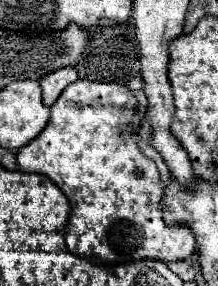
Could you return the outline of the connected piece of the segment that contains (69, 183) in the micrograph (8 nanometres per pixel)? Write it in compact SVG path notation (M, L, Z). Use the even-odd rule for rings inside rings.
M85 79L71 83L63 91L63 97L51 105L51 119L47 127L17 151L17 163L21 171L47 175L67 195L71 203L71 217L65 229L65 243L71 253L91 257L105 265L129 259L181 261L195 253L195 237L191 237L191 229L165 225L161 217L159 199L163 183L155 162L139 149L139 111L131 89L119 83Z

